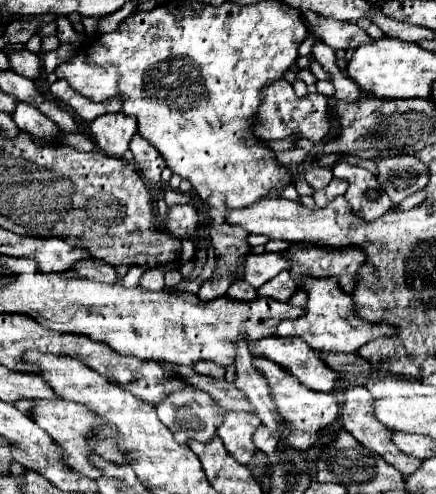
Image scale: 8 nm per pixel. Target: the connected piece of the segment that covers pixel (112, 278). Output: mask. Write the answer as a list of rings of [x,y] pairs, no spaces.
[[[84,258],[80,262],[76,262],[72,266],[74,274],[82,276],[82,278],[92,278],[92,280],[98,280],[98,282],[116,282],[116,272],[110,264],[106,262],[100,262],[100,260],[92,260],[92,258]]]

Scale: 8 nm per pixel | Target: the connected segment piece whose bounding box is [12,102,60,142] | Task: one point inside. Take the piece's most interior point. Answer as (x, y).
(27, 118)

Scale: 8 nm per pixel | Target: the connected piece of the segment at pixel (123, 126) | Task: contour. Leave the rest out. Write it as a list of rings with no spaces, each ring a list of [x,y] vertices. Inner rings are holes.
[[[122,112],[104,114],[92,120],[86,130],[100,152],[120,158],[128,150],[130,138],[136,134],[136,118]]]

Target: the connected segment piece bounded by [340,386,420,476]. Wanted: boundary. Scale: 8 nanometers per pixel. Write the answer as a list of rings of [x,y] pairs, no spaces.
[[[348,386],[348,388],[342,388],[342,396],[344,396],[344,402],[342,402],[342,412],[340,412],[340,422],[344,426],[344,430],[348,430],[364,448],[380,454],[386,462],[390,462],[396,470],[400,470],[404,476],[412,474],[418,466],[420,466],[420,460],[418,458],[412,458],[412,456],[406,456],[404,452],[400,452],[392,442],[390,442],[390,430],[386,426],[382,426],[374,416],[372,416],[372,396],[368,394],[366,388],[362,386]]]

